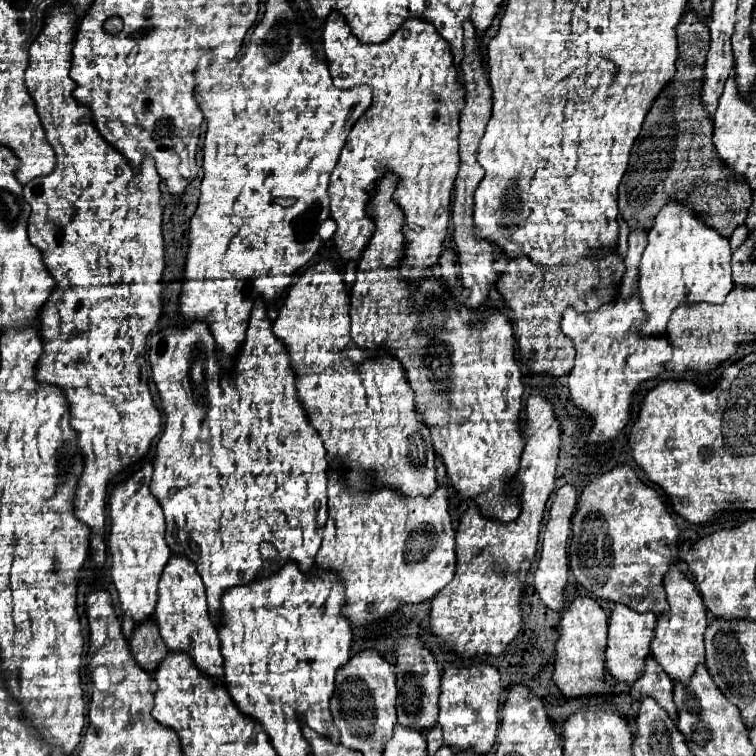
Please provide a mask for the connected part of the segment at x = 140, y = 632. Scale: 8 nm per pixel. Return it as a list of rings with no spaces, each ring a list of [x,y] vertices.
[[[148,621],[148,625],[140,625],[140,629],[134,629],[132,639],[130,639],[130,651],[134,655],[134,661],[146,673],[154,673],[158,669],[168,649],[158,633],[156,621]]]

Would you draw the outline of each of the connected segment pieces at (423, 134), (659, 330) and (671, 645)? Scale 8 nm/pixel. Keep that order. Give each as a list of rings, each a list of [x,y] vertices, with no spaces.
[[[332,13],[328,17],[322,39],[324,39],[324,55],[326,55],[326,63],[334,87],[352,89],[358,85],[368,85],[372,89],[372,105],[352,127],[346,147],[342,149],[342,155],[330,177],[330,217],[338,225],[336,233],[332,235],[332,245],[336,247],[344,263],[360,261],[360,255],[374,233],[374,221],[366,213],[366,205],[376,193],[376,185],[384,177],[394,175],[398,177],[398,185],[396,185],[396,193],[392,195],[392,201],[404,213],[402,233],[406,239],[406,247],[400,261],[400,277],[404,281],[416,283],[420,281],[424,269],[438,265],[440,255],[444,251],[442,243],[446,239],[446,229],[450,219],[450,197],[452,197],[454,179],[460,163],[458,161],[458,133],[460,133],[458,119],[464,107],[464,89],[452,65],[450,47],[430,23],[420,19],[406,21],[388,41],[380,45],[362,45],[356,41],[356,37],[352,37],[340,13]]]
[[[676,201],[662,207],[654,227],[648,233],[648,247],[640,265],[638,295],[646,313],[640,333],[644,337],[664,337],[668,319],[680,305],[722,303],[734,285],[730,277],[730,257],[732,253],[728,239],[700,223],[688,207]]]
[[[676,565],[670,567],[668,575],[664,577],[666,599],[670,605],[670,613],[660,615],[656,621],[656,637],[652,641],[652,657],[662,665],[672,681],[682,685],[690,683],[696,667],[706,663],[704,659],[704,631],[708,627],[708,615],[704,601],[692,581],[688,581]]]

